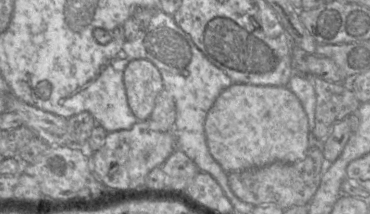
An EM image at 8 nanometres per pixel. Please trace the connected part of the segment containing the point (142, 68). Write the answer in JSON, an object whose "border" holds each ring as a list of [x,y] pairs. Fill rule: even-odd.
{"border":[[[135,59],[125,67],[123,82],[131,111],[138,121],[147,121],[156,97],[164,89],[160,71],[147,59]]]}

